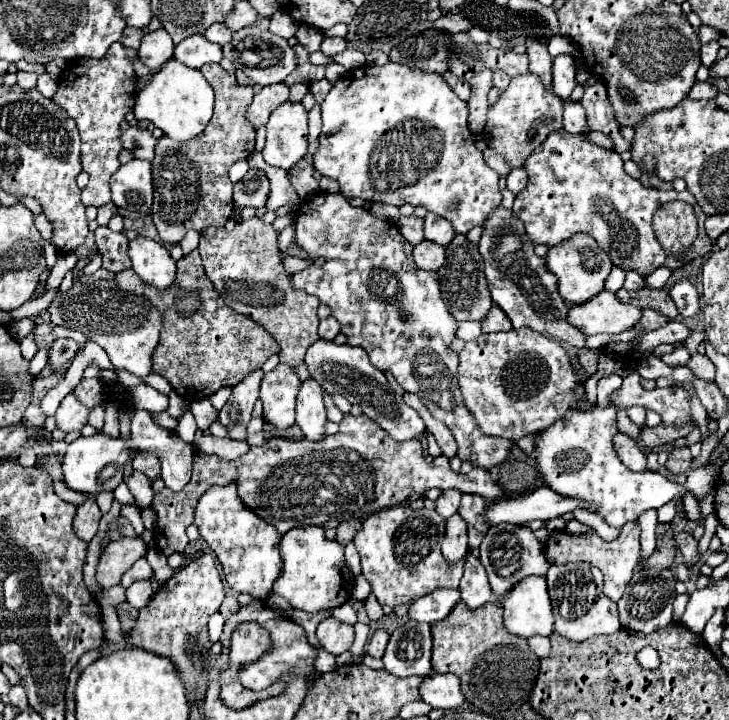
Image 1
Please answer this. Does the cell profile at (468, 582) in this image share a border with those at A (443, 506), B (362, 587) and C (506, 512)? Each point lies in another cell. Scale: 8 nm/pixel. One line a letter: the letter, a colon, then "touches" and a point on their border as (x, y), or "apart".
A: apart
B: apart
C: apart

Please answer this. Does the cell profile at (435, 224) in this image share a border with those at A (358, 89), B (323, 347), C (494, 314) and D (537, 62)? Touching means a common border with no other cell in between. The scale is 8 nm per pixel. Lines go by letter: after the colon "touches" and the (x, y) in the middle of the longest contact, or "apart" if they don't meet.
A: touches (444, 219)
B: apart
C: apart
D: apart

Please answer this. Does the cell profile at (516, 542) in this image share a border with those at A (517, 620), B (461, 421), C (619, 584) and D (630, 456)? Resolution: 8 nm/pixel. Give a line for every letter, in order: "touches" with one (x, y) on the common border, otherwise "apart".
A: touches (522, 580)
B: apart
C: touches (546, 556)
D: apart

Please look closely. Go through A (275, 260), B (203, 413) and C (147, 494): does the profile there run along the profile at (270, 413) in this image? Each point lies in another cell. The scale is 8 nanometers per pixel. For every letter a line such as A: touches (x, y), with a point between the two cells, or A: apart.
A: touches (288, 365)
B: apart
C: apart

